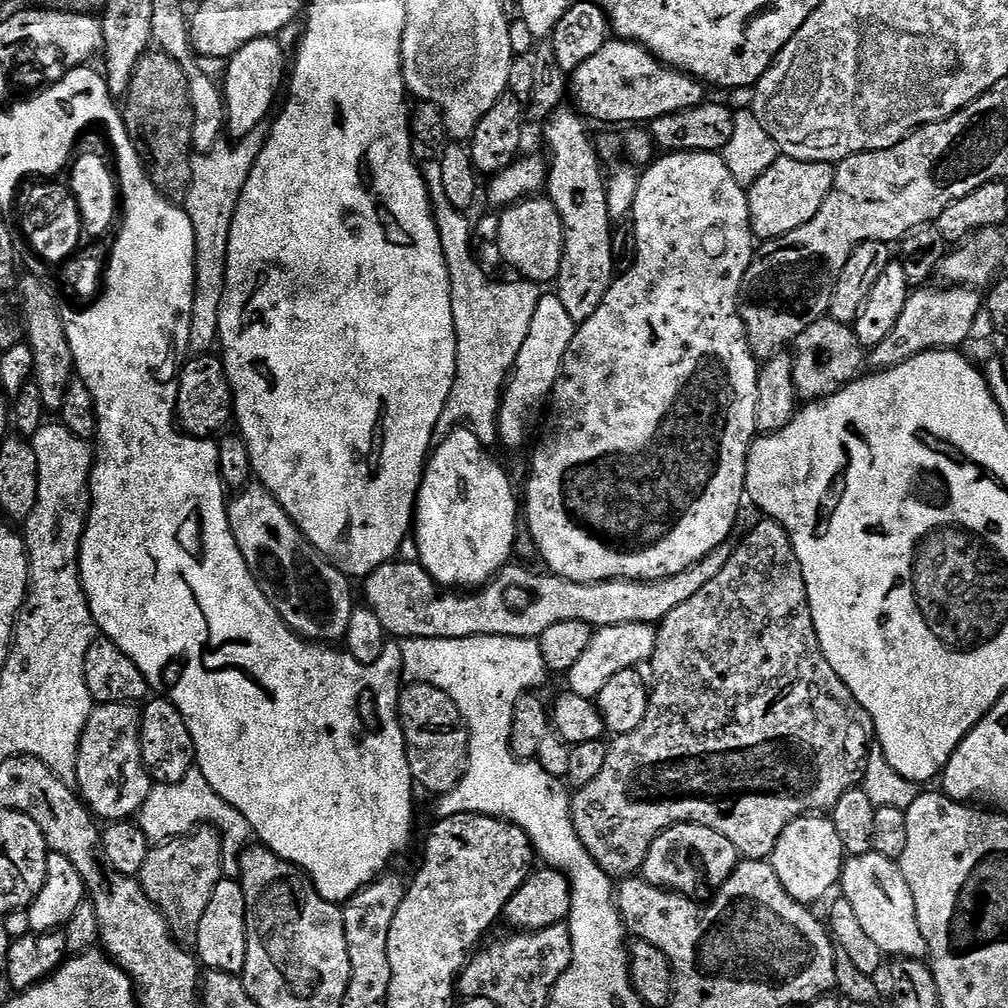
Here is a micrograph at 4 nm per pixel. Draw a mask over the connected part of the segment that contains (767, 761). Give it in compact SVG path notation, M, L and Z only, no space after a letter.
M764 518L761 521L761 524L749 530L744 544L732 548L732 556L726 566L722 566L722 571L707 586L702 586L694 598L682 602L682 606L674 606L674 610L670 610L670 614L660 621L656 628L656 649L650 661L650 695L642 726L638 726L638 730L630 730L630 734L615 737L608 744L606 763L598 773L598 778L575 789L572 796L574 830L594 862L598 862L598 866L602 866L604 873L610 877L635 877L644 867L650 846L654 846L656 839L674 824L697 824L718 830L722 838L734 842L737 853L743 859L768 860L774 846L778 846L778 838L782 838L782 830L786 830L790 822L799 816L827 813L838 802L838 798L842 798L842 794L857 787L864 779L868 754L874 747L872 719L854 698L854 694L850 694L846 682L834 674L834 666L830 666L822 654L808 605L802 566L798 566L798 554L794 554L794 546L786 530L777 520Z

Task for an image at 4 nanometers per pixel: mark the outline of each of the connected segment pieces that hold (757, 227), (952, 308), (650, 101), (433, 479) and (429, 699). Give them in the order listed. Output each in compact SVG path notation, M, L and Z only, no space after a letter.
M781 155L774 166L770 166L770 170L747 189L753 237L760 242L779 240L798 230L798 226L806 226L806 222L822 210L822 202L826 202L826 194L830 194L834 186L835 174L832 164L795 160Z
M948 286L945 292L916 290L909 295L906 307L894 326L893 332L871 349L870 364L876 370L893 368L923 352L935 352L938 348L959 349L969 343L974 318L982 309L982 296L977 289Z
M609 38L598 54L586 58L570 74L570 100L575 111L600 124L644 126L666 114L705 103L704 91L705 85L696 77L668 67L640 44L619 38Z
M456 428L445 440L439 441L431 449L430 455L424 466L424 477L420 479L420 493L416 496L416 510L414 513L414 538L418 542L419 564L424 567L437 584L453 590L475 590L488 583L501 568L513 559L516 546L516 529L522 520L522 508L516 505L516 492L512 489L512 480L508 472L492 457L493 453L485 448L482 442L469 428Z
M405 683L400 689L400 728L404 732L404 745L408 747L408 765L413 781L435 794L454 790L468 765L468 728L462 714L458 714L458 706L454 706L454 702L434 686Z

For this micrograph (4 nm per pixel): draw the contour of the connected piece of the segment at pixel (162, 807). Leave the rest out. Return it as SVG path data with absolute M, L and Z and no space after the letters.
M193 766L177 784L156 784L140 807L138 823L150 842L173 840L175 836L187 836L196 831L198 826L211 826L219 831L222 858L224 859L224 876L229 880L239 880L240 859L246 849L253 843L254 833L250 822L230 806L206 782L200 769Z

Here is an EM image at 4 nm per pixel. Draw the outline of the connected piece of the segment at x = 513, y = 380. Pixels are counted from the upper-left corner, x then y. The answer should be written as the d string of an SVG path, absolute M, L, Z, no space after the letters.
M554 294L541 295L538 306L534 306L534 319L530 322L530 330L526 333L526 342L522 342L522 350L518 350L516 365L504 386L504 395L500 398L501 445L508 448L520 448L524 444L524 435L528 432L528 419L535 412L543 413L549 403L552 391L560 377L560 371L566 358L566 350L570 350L570 342L574 342L574 334L578 322L570 318L570 314L562 307L562 298Z

